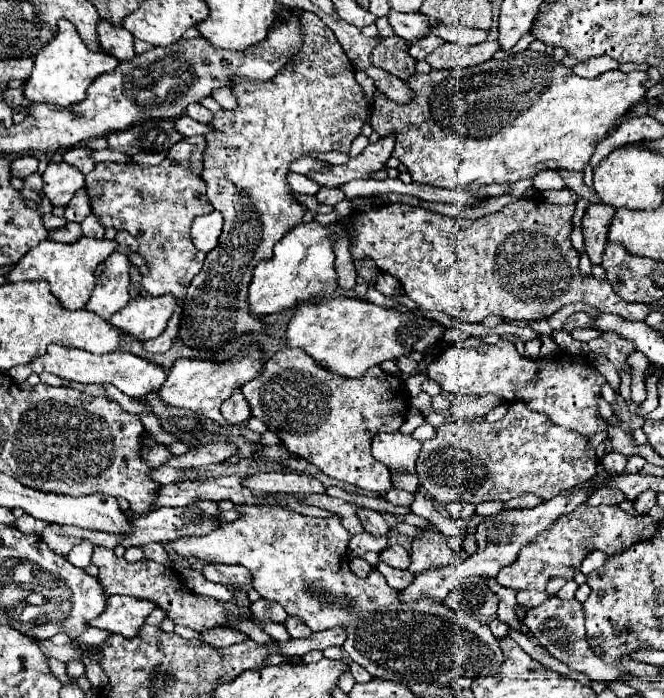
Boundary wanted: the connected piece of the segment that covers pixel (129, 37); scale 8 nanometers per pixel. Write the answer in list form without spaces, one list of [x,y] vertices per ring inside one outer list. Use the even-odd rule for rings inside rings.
[[[105,20],[97,22],[97,34],[99,34],[99,44],[105,52],[115,56],[117,60],[129,60],[135,56],[133,50],[133,34],[125,30],[123,26],[113,26]]]

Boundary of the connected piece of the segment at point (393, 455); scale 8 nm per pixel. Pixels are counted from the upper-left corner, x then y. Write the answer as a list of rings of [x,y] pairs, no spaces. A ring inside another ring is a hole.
[[[399,432],[377,434],[373,438],[373,458],[395,472],[417,474],[415,462],[419,452],[421,452],[421,442],[411,436],[403,436]]]

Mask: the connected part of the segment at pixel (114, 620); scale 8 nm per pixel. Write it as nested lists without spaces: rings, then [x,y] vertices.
[[[111,596],[107,610],[89,622],[89,626],[109,630],[113,634],[135,636],[145,624],[147,616],[155,610],[155,604],[149,600],[137,600],[135,596]]]

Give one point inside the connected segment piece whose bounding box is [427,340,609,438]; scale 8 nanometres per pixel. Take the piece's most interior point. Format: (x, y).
(567, 389)

